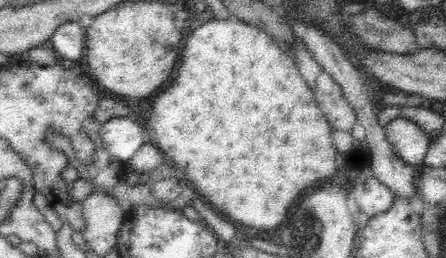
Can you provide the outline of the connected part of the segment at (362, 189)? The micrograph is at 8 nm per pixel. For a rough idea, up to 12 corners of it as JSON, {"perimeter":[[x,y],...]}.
{"perimeter":[[374,176],[353,186],[358,211],[391,208],[395,192]]}

